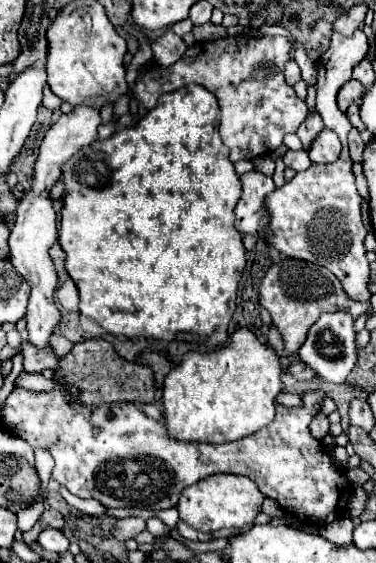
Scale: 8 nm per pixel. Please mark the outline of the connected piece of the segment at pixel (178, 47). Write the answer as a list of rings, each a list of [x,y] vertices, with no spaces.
[[[168,29],[160,39],[152,43],[154,61],[162,67],[170,67],[172,63],[176,63],[186,49],[188,49],[188,43],[182,37],[178,37],[172,29]]]

